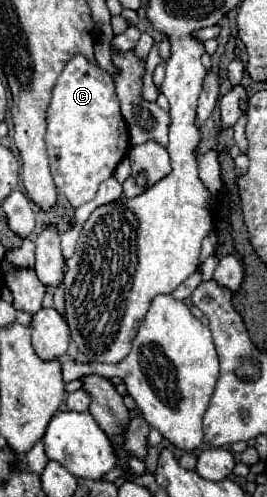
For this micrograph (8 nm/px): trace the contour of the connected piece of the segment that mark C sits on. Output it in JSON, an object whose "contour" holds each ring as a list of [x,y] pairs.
{"contour":[[[74,56],[58,76],[48,108],[46,146],[54,182],[74,208],[94,198],[98,186],[114,174],[118,162],[128,152],[130,138],[120,114],[114,80],[82,56]]]}

